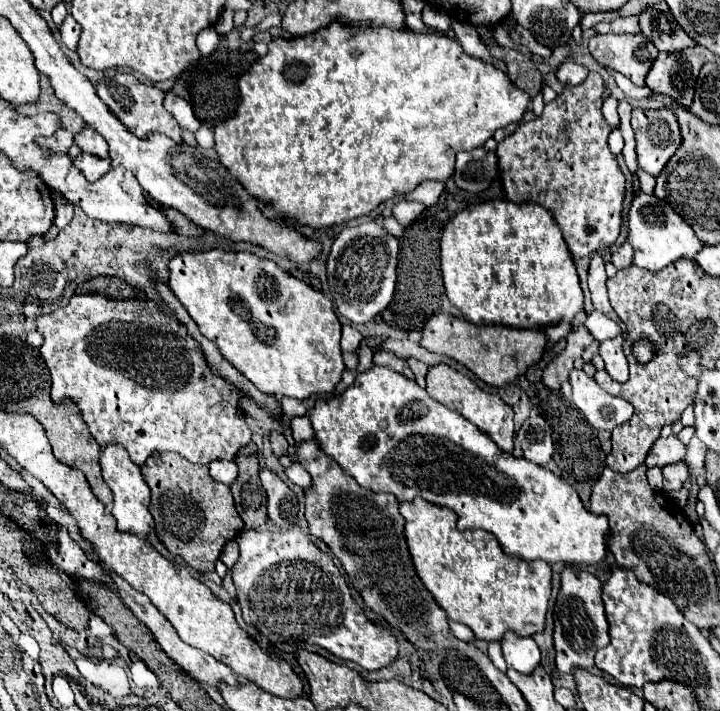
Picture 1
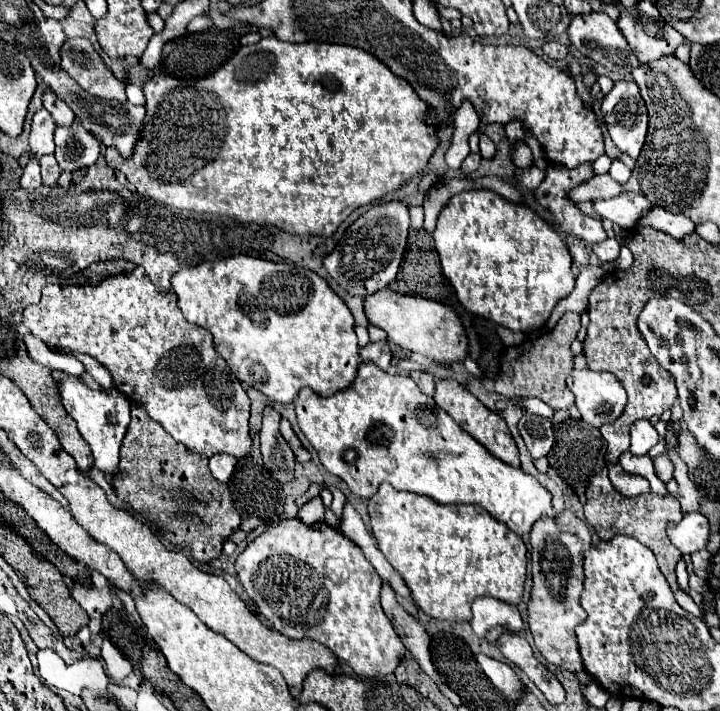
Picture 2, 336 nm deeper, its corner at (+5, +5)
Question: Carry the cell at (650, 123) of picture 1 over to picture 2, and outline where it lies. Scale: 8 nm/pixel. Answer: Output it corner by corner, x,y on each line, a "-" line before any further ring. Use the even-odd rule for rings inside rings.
630,79
614,83
602,101
602,113
616,147
638,159
648,131
648,113
638,85

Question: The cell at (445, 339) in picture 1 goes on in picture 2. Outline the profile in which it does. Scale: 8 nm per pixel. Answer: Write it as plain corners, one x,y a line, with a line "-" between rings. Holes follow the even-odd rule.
390,289
378,291
374,295
366,297
364,313
370,321
370,325
380,327
388,333
388,339
396,345
420,353
424,357
430,357
436,363
452,365
462,363
468,357
468,337
462,327
460,317
456,315
454,307
442,305
438,301
430,301
424,297
410,297
410,295
398,295

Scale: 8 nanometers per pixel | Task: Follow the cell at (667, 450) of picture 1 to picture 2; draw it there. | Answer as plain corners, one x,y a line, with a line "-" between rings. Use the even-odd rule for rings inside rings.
640,419
638,423
634,423
630,427
630,435
632,435
632,445
630,445
630,451
634,455
646,455
660,439
658,431
654,429
654,425
646,419

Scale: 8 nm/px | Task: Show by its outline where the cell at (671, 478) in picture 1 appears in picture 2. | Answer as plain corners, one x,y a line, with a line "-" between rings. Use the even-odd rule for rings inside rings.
658,455
658,457
654,457
654,469
656,469
656,475
658,475
664,483
668,483
668,481
672,479
674,465
672,465
672,461
668,459
668,455

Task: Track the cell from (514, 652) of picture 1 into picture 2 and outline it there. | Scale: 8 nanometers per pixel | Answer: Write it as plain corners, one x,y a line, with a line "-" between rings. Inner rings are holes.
478,597
472,603
472,629
478,637
484,637
484,633
492,627
504,627
512,633
524,633
524,623
514,605
502,603
494,597

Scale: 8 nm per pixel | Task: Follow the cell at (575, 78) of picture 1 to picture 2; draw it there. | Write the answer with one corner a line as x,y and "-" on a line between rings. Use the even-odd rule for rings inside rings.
548,41
548,43
544,43
542,51
544,51
550,59
554,59
554,61
564,59
564,57
568,55
568,47
562,45
562,43
556,43
556,41

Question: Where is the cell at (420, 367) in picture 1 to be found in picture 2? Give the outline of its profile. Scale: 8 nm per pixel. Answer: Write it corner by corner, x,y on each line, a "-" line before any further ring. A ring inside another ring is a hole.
412,371
410,377
416,381
416,385
420,387
422,393
426,393
426,395
434,393
434,377
430,373
426,373
426,371

